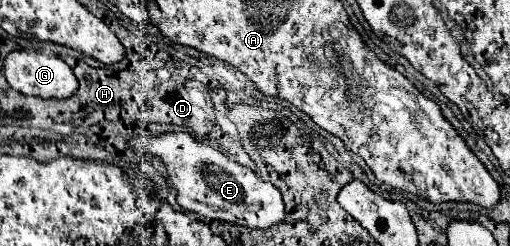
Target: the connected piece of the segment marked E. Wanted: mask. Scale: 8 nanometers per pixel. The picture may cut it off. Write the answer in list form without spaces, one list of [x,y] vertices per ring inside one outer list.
[[[160,133],[148,137],[130,137],[130,149],[140,155],[158,157],[170,175],[180,207],[208,219],[222,219],[250,229],[262,229],[284,219],[280,191],[262,181],[252,169],[242,167],[220,151],[196,141],[190,133]]]

